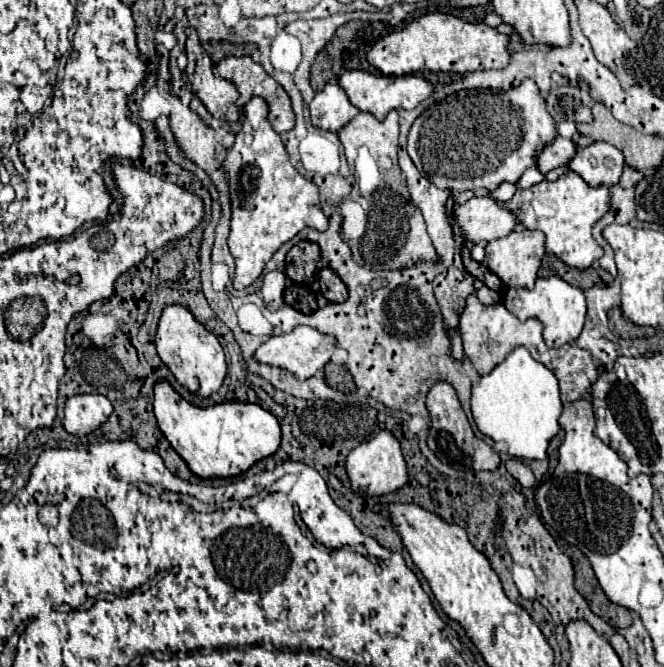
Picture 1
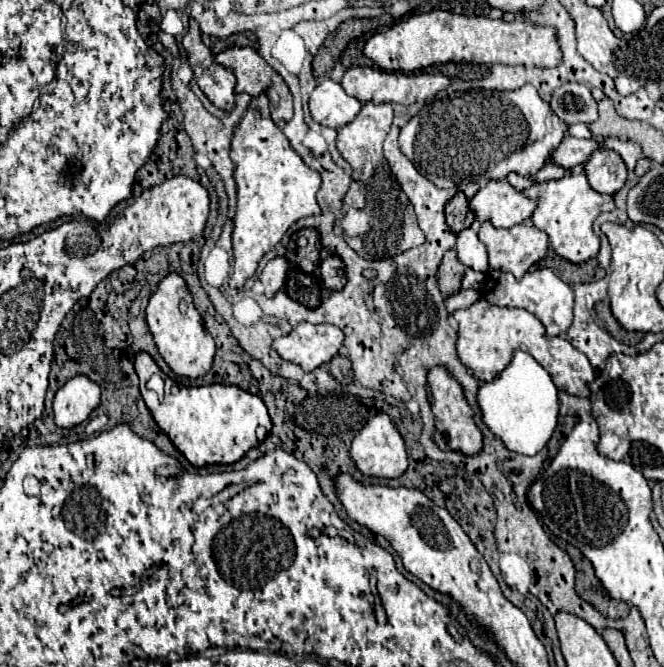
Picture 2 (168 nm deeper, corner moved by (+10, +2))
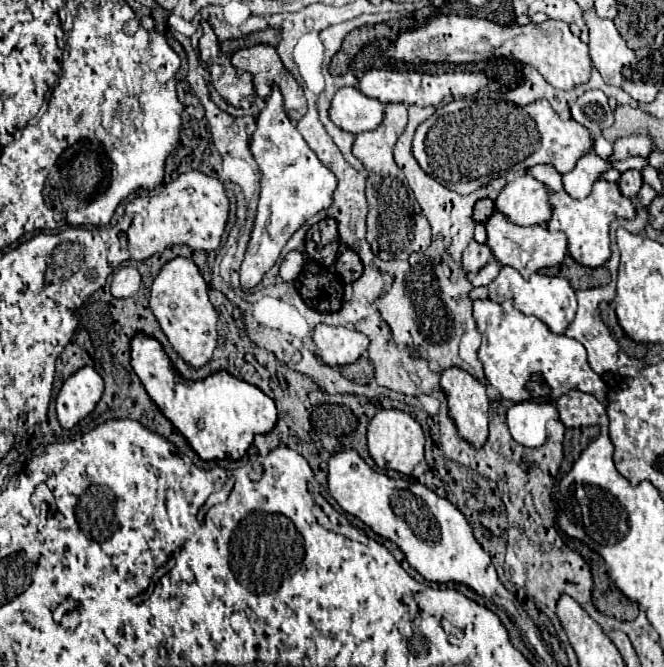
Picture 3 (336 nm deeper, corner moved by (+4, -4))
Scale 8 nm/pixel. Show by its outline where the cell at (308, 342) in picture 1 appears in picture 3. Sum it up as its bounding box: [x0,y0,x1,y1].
[313,324,369,366]

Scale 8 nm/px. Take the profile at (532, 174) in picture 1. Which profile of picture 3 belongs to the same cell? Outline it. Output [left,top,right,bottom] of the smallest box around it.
[563,152,611,198]

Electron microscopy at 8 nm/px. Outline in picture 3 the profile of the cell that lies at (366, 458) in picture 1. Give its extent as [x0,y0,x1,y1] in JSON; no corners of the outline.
[367,410,425,476]

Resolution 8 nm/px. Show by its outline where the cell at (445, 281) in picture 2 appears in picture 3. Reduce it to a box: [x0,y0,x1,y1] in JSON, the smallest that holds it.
[463,240,491,274]

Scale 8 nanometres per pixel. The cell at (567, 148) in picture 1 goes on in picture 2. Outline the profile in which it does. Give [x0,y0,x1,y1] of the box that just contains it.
[553,136,601,168]

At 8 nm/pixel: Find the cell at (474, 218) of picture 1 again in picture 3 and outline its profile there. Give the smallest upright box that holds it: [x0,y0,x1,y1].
[495,176,551,226]

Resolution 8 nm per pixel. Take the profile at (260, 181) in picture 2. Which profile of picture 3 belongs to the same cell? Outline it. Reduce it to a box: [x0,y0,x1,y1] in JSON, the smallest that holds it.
[241,88,337,288]

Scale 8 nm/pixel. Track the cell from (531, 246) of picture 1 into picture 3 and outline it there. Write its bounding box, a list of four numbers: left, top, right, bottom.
[485,212,567,278]

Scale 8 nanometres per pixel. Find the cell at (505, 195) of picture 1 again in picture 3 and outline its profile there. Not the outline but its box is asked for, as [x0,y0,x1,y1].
[527,164,563,192]

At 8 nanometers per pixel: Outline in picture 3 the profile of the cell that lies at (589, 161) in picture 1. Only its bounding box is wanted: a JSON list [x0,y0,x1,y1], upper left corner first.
[619,170,643,198]

